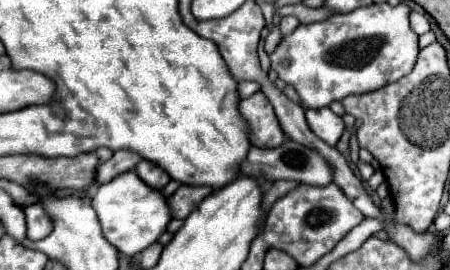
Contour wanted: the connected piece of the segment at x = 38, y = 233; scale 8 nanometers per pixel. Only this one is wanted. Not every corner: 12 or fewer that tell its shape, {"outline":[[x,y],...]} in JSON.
{"outline":[[39,203],[25,207],[27,237],[41,241],[53,223]]}

